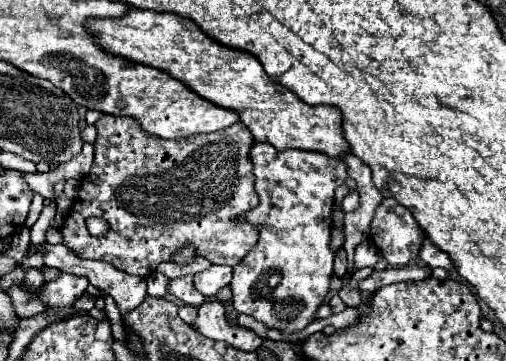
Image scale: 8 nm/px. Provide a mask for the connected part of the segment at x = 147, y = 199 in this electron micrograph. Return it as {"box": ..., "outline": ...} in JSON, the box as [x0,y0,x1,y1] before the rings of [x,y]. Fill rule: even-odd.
{"box":[59,115,259,277],"outline":[[[101,115],[95,123],[95,129],[95,159],[91,171],[79,183],[79,201],[75,201],[71,207],[71,211],[79,217],[67,217],[59,229],[63,235],[63,245],[69,247],[77,257],[105,261],[129,275],[147,277],[157,269],[159,263],[171,261],[175,251],[187,245],[191,245],[197,255],[209,259],[213,265],[235,267],[257,243],[259,229],[247,221],[239,221],[239,215],[257,207],[259,203],[259,197],[253,189],[255,175],[249,157],[255,139],[247,127],[243,127],[243,123],[187,139],[155,139],[143,135],[143,131],[135,127],[133,119]],[[89,217],[105,219],[109,223],[109,231],[101,237],[89,235],[85,225]]]}

